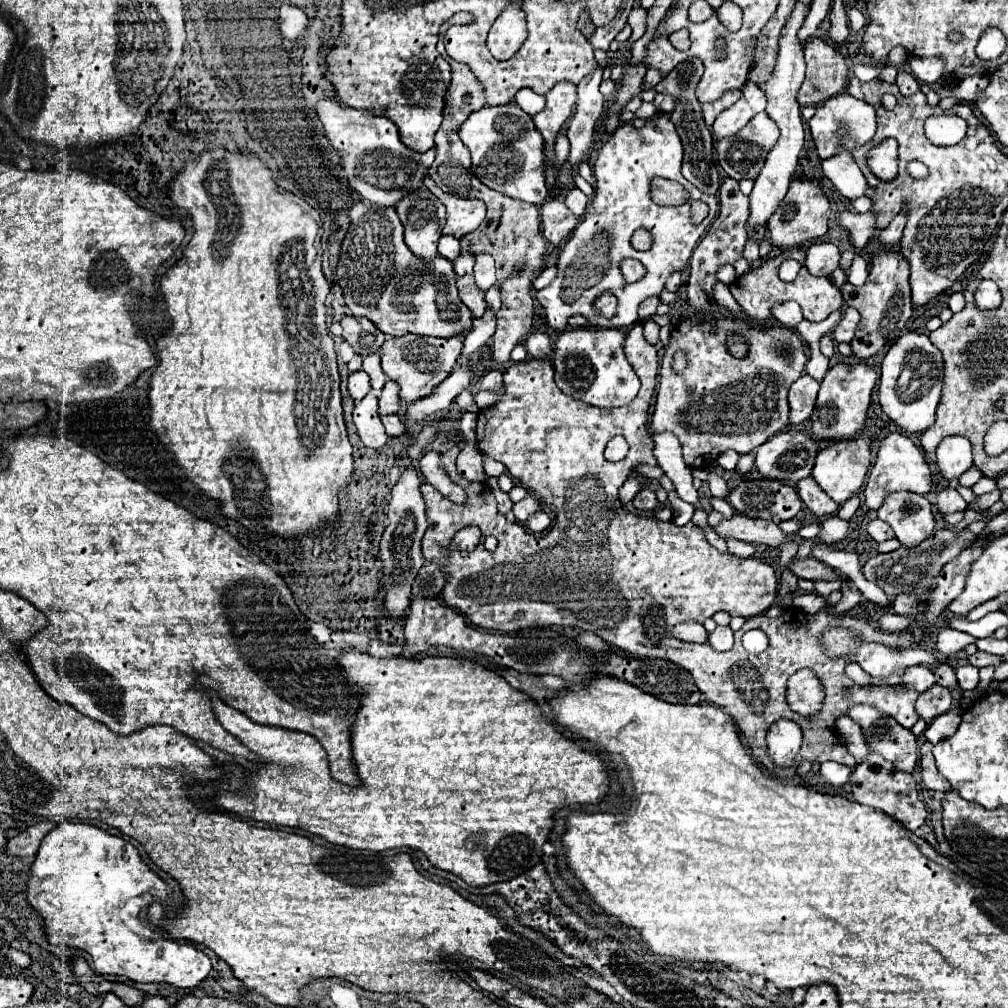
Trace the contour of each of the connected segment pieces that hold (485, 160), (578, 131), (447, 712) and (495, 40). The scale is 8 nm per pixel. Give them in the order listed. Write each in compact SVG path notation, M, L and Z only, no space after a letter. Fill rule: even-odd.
M517 104L485 106L473 112L461 126L459 136L473 156L473 174L489 188L499 190L511 198L539 206L547 196L545 186L545 140L537 132L533 118L525 114ZM511 156L521 158L521 164L509 166Z
M599 64L597 72L587 74L579 84L577 84L577 106L575 114L571 118L571 124L567 128L567 138L571 142L571 152L569 152L569 162L579 164L581 160L589 158L591 148L593 148L593 132L599 116L603 116L603 104L605 98L599 92L601 84L601 72L603 66Z
M347 650L341 652L341 656L337 658L349 688L355 692L361 692L361 706L353 718L353 756L355 756L355 764L361 776L361 786L351 788L345 786L337 780L331 778L329 774L329 764L327 764L327 754L323 750L321 744L315 744L315 738L303 732L293 732L293 730L283 730L283 728L273 728L273 726L259 726L255 722L251 722L245 714L233 710L231 706L225 706L217 694L213 690L209 690L209 694L213 696L213 712L219 718L219 722L223 724L223 728L233 734L235 738L239 738L247 748L251 748L255 754L259 754L261 758L267 758L269 764L261 764L259 772L251 772L247 778L247 790L245 794L231 794L231 792L221 792L215 798L215 804L259 820L259 822L267 822L267 824L275 824L275 826L289 826L289 828L301 828L307 830L331 844L339 844L339 846L347 846L353 850L373 850L373 852L381 852L381 850L389 850L389 848L413 848L413 850L421 850L427 860L441 870L447 870L459 878L463 878L469 886L487 886L487 884L495 884L495 882L507 882L513 880L521 874L525 874L529 868L533 868L535 864L541 862L543 856L543 844L547 842L547 836L553 828L553 812L567 808L571 804L599 804L601 800L605 800L605 796L609 794L609 776L607 776L607 768L603 764L603 760L599 758L599 754L591 754L589 750L583 750L579 744L575 744L573 740L565 738L539 710L537 702L521 692L515 690L503 676L483 668L481 664L473 662L473 660L463 660L463 658L441 658L441 656L429 656L423 660L413 660L413 658L383 658L377 660L369 654L361 654L357 650Z
M511 2L495 20L487 38L487 48L497 60L509 60L521 48L525 38L527 38L525 12L519 2Z

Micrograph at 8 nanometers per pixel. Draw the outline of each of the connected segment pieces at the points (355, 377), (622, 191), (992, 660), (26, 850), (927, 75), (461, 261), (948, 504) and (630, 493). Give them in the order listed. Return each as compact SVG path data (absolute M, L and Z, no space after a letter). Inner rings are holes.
M363 370L349 374L349 394L351 394L351 398L353 398L355 402L361 400L361 398L365 398L365 394L367 394L369 390L371 390L369 378L367 378L367 374L365 374Z
M667 112L655 114L641 130L635 130L633 124L621 124L603 144L593 164L595 196L589 202L585 216L569 234L569 240L561 246L555 264L555 280L537 292L537 302L545 310L547 324L553 330L565 330L567 318L573 314L583 314L593 326L599 328L627 328L639 320L639 304L649 296L659 296L671 272L685 270L695 246L719 212L719 200L695 190L695 186L683 178L681 158L683 144L671 122L671 114ZM653 178L669 178L683 184L683 188L691 194L691 200L701 200L709 206L707 218L701 224L693 224L691 204L683 204L679 208L663 208L655 204L649 196ZM637 228L647 228L653 234L651 250L639 252L631 246L631 236ZM625 258L643 260L643 266L647 268L643 280L633 284L625 282L621 274L621 260ZM603 292L611 292L617 298L617 312L613 318L603 318L597 310L593 310L595 300Z
M975 652L973 656L967 656L967 662L975 668L981 668L981 666L999 666L1003 660L999 656L993 656L993 654L985 654L985 652Z
M43 820L43 822L37 822L35 826L29 826L25 832L17 834L15 838L7 842L5 854L15 856L15 858L33 858L45 834L49 834L53 828L55 828L55 822L51 820Z
M907 58L907 66L911 70L911 74L925 82L925 84L937 84L941 82L943 74L945 74L945 62L943 58Z
M465 252L465 254L461 254L455 262L453 262L453 270L455 270L455 274L457 276L465 276L465 274L471 274L471 270L473 270L473 254L469 254L469 252Z
M943 488L941 492L937 492L937 508L941 514L965 512L967 502L959 496L959 492L955 488Z
M629 476L629 478L627 478L627 482L619 488L619 500L621 500L621 504L631 502L639 490L641 490L639 480L637 480L635 476Z

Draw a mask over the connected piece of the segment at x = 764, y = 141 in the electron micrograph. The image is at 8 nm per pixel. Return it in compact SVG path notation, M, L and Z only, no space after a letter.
M759 112L755 118L751 118L751 122L747 122L747 126L743 126L735 136L723 138L717 142L717 158L719 164L723 166L725 174L733 180L755 180L757 174L761 172L765 158L771 150L771 146L775 146L775 138L779 138L779 130L777 126L771 122L771 118L767 118L765 112Z

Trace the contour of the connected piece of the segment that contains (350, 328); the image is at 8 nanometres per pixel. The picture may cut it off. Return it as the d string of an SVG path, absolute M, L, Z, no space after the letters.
M343 316L343 338L353 346L353 350L361 356L369 356L381 348L385 342L385 334L373 326L367 318L355 318L355 316Z

